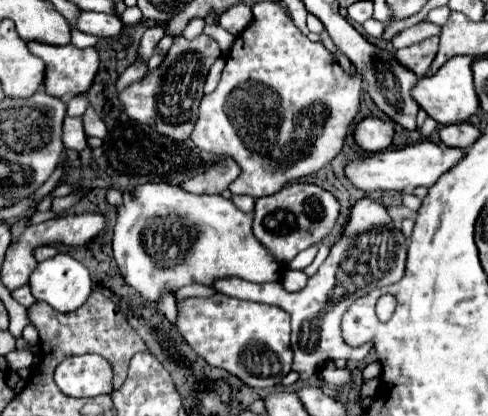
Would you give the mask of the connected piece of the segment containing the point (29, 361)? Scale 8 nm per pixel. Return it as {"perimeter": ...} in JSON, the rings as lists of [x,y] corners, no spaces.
{"perimeter":[[[14,350],[6,356],[8,360],[8,368],[10,370],[22,370],[22,368],[32,368],[34,364],[34,354],[30,350]]]}

